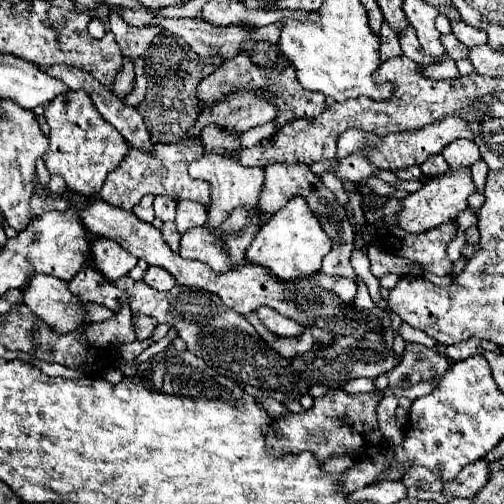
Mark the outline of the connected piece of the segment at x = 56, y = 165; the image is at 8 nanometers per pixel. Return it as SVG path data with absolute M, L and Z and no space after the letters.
M69 90L55 96L55 100L51 100L51 104L45 108L45 118L51 128L45 156L47 170L51 174L63 176L69 190L83 196L95 196L101 190L107 174L129 152L129 144L123 140L123 136L119 136L119 132L115 132L111 124L99 116L95 104L91 104L91 98L83 90Z

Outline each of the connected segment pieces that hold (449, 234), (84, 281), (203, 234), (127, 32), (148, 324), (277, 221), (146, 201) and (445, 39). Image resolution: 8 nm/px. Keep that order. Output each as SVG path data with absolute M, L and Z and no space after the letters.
M387 200L387 204L381 206L379 210L365 214L367 216L367 222L377 228L377 236L375 236L375 242L373 244L377 244L379 248L383 248L383 250L387 250L387 252L391 252L395 256L407 258L411 262L419 262L425 272L433 272L437 276L449 276L451 274L451 268L453 268L453 262L447 258L447 244L457 234L453 222L441 224L439 228L433 228L429 232L423 232L423 234L407 234L395 222L399 210L401 210L401 202L399 200Z
M87 264L67 282L67 288L71 288L71 294L83 298L85 302L95 302L107 306L109 310L119 310L129 302L129 296L125 292L121 292L115 284L103 280L99 272Z
M191 228L189 232L185 232L181 238L179 254L183 258L205 262L221 274L233 268L231 260L227 260L227 252L223 252L223 244L219 244L219 236L215 236L207 228Z
M111 12L109 22L110 31L114 34L117 44L121 46L123 56L129 58L131 62L137 60L139 56L143 56L149 50L149 46L153 44L153 38L157 34L161 34L161 30L157 26L133 28L133 26L125 24L117 12Z
M139 312L133 314L133 330L135 330L135 336L139 342L147 340L153 334L155 326L157 326L155 320L151 320L149 316L139 316Z
M291 198L273 218L257 232L255 240L247 248L247 262L273 270L283 278L307 278L321 272L321 260L331 250L331 240L323 232L319 218L309 210L303 198Z
M143 196L143 200L139 204L135 204L133 208L135 216L139 220L145 220L145 222L153 222L153 196Z
M453 33L447 34L447 36L441 36L441 44L445 46L445 50L447 50L449 58L453 58L455 62L457 62L457 60L461 60L461 58L467 58L469 48L467 48L465 44L461 44L461 42L453 36Z

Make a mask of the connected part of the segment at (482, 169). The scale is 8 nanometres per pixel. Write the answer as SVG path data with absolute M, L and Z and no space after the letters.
M480 160L471 166L470 170L477 192L483 192L485 189L487 172L489 170L487 164L483 160Z

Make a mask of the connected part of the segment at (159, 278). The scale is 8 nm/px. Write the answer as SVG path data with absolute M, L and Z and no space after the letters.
M149 266L145 276L143 276L143 280L155 290L171 290L175 286L173 276L167 270L159 268L159 266Z

